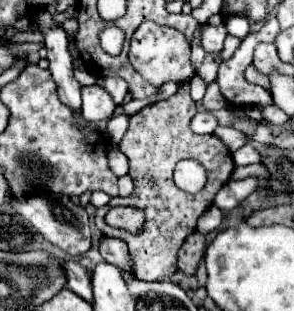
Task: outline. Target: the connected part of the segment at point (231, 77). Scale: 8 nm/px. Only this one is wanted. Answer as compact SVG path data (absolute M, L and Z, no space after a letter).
M248 33L236 53L228 61L222 61L218 69L216 83L220 85L224 99L232 105L266 105L272 101L270 93L264 87L252 85L244 77L244 67L250 65L252 51L258 41L260 39L256 33Z

